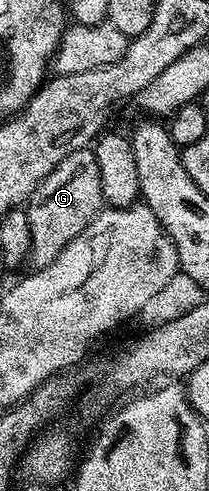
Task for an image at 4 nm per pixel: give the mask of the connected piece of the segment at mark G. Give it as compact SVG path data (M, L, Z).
M83 150L68 154L48 178L38 184L38 189L30 195L25 205L28 214L28 226L32 226L32 247L28 257L35 269L51 264L80 234L98 217L104 207L102 187L100 186L100 166L96 162L93 151Z

